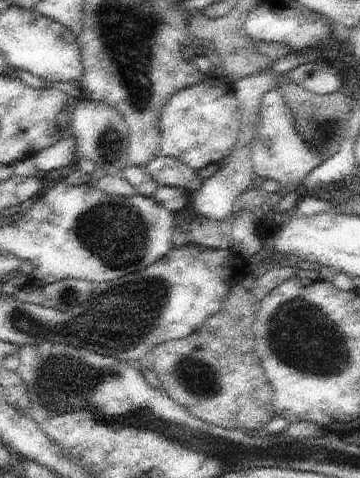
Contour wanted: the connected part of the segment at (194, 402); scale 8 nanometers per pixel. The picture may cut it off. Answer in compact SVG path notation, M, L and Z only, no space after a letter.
M243 281L238 282L222 302L222 308L196 332L182 339L166 341L152 350L148 364L154 364L162 390L172 400L192 410L200 420L245 431L266 428L275 417L274 390L256 355L253 326L258 305L251 290L244 287Z

